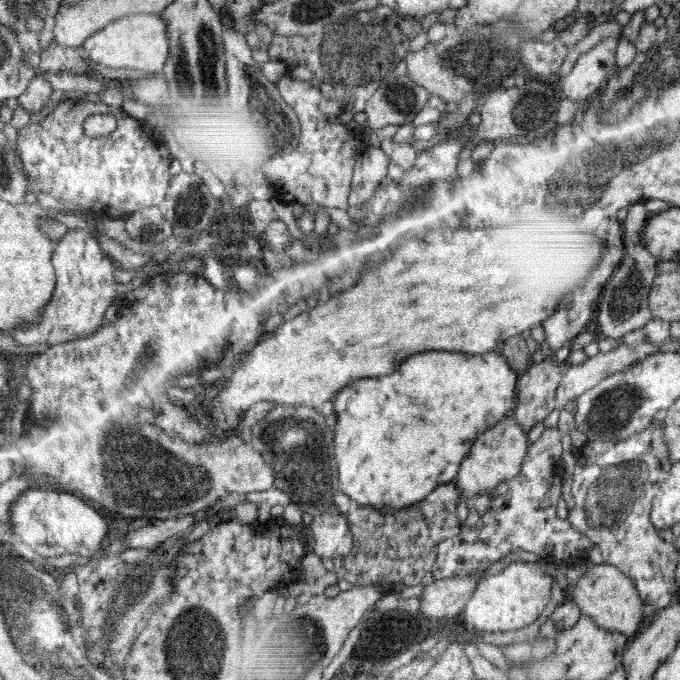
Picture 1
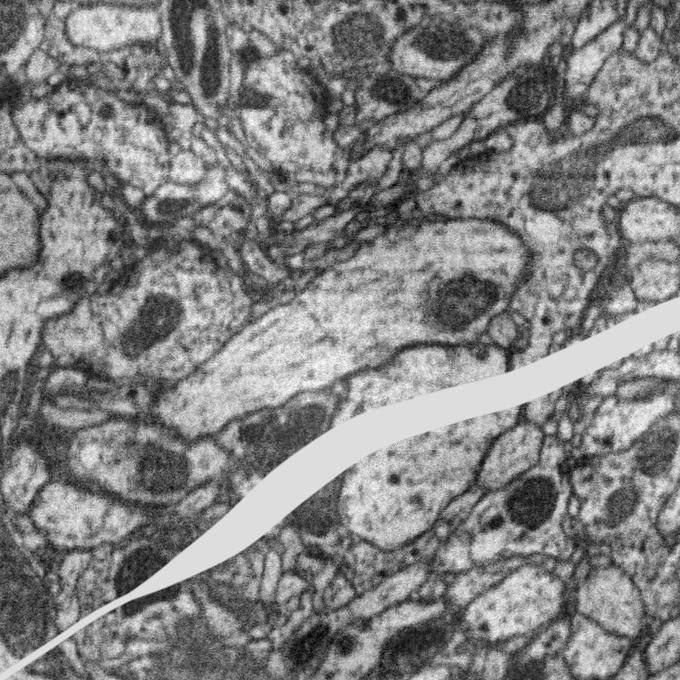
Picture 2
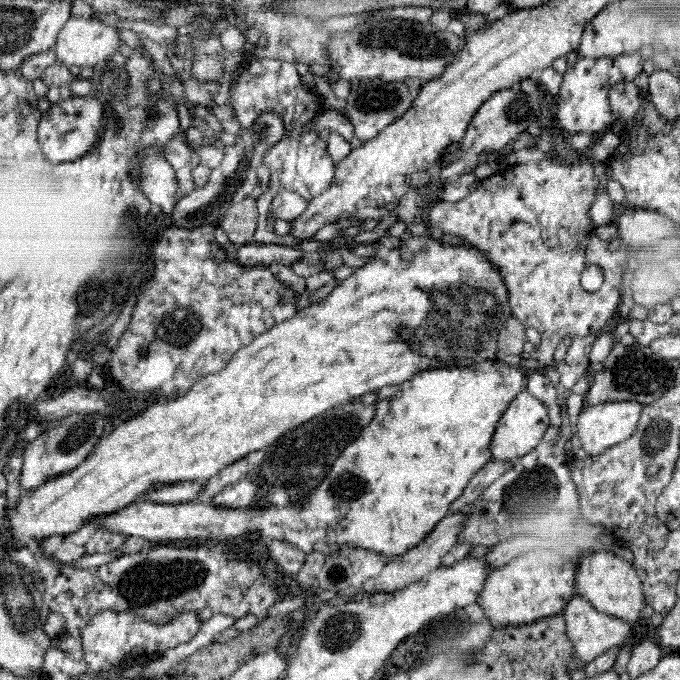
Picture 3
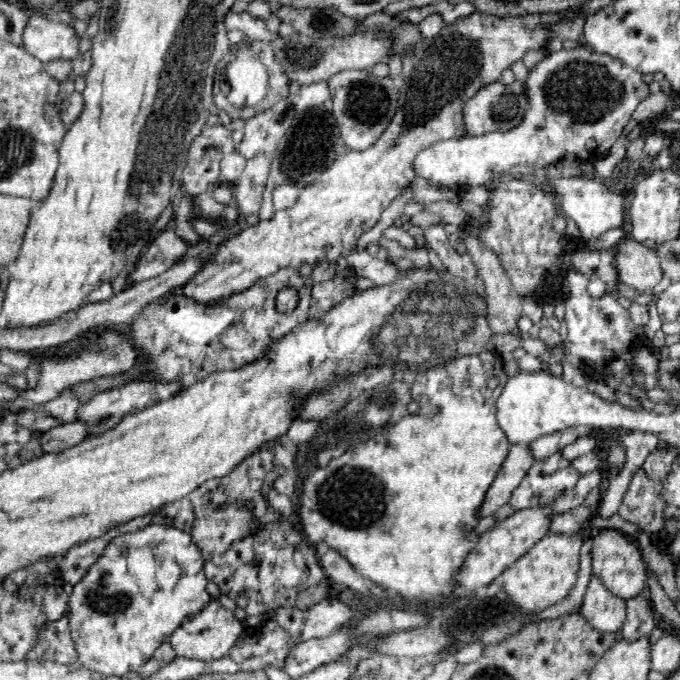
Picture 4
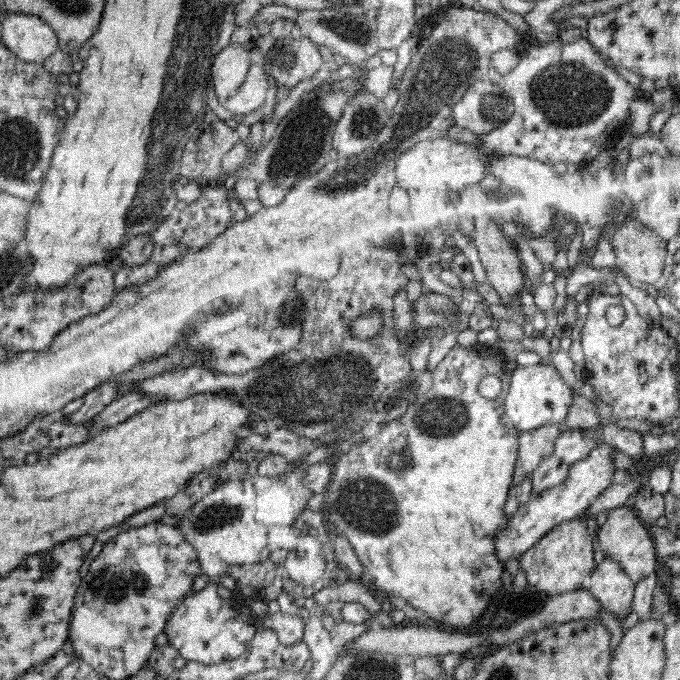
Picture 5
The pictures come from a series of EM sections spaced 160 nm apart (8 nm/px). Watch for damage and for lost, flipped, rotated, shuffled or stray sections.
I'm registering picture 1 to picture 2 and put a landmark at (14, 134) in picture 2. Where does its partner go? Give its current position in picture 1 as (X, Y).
(16, 152)

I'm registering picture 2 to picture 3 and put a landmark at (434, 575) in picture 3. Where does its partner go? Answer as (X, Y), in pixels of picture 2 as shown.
(438, 582)

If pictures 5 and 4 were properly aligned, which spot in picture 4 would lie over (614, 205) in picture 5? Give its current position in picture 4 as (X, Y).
(609, 209)

